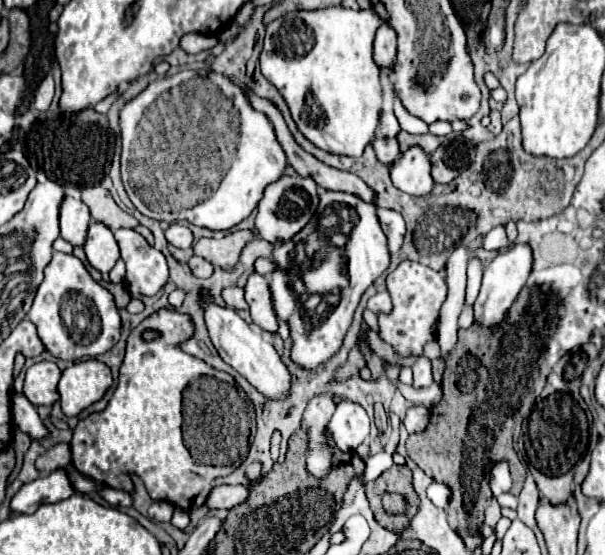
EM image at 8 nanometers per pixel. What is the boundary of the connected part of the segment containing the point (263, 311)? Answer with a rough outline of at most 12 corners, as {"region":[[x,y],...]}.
{"region":[[253,273],[245,285],[253,323],[277,333],[269,281]]}

